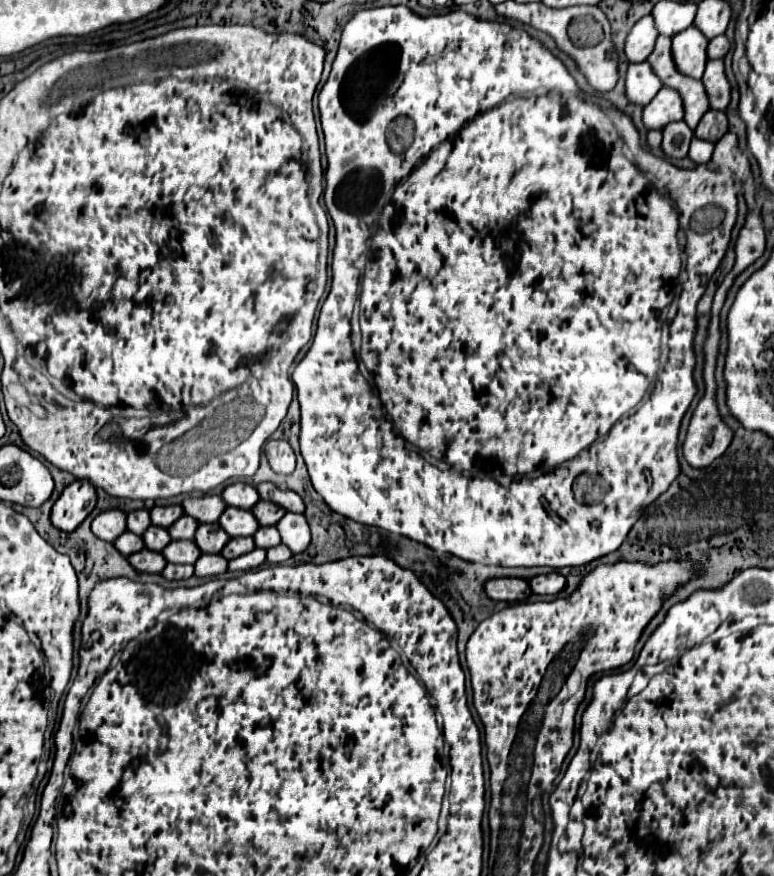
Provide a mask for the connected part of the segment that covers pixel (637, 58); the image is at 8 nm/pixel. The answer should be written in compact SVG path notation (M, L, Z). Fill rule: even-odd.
M649 16L641 18L627 34L627 40L625 40L627 60L629 62L643 62L647 58L649 50L653 50L655 38L657 38L657 32L653 30L653 18L649 18Z

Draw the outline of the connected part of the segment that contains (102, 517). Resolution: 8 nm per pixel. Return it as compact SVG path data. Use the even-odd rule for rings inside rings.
M105 510L99 516L93 518L91 530L97 538L105 542L113 542L117 536L121 536L127 530L125 524L125 512L123 510Z

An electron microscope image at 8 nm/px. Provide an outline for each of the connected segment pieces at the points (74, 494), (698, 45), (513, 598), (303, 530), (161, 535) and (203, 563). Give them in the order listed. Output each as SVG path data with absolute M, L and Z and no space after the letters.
M75 480L53 504L51 524L61 532L73 532L95 508L95 500L95 488L87 480Z
M693 26L683 30L681 34L673 36L671 40L671 56L675 62L677 72L681 72L683 76L701 80L701 74L705 70L705 46L707 46L707 38L701 36L699 30L695 30Z
M493 578L493 582L485 584L485 592L489 598L503 602L523 602L533 594L523 578Z
M287 512L279 522L277 522L277 530L281 534L281 542L285 546L289 546L289 550L293 554L303 552L309 546L311 534L309 534L309 526L303 514L293 514Z
M149 526L143 534L143 542L145 542L145 548L147 550L153 550L153 552L161 552L169 542L169 532L165 528L159 528L159 526Z
M203 554L195 564L195 576L207 578L207 576L219 576L227 572L227 560L221 558L221 554Z

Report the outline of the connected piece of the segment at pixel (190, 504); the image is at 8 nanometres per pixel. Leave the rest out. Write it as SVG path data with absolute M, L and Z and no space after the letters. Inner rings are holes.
M221 496L187 498L183 502L183 510L187 516L195 518L199 524L211 524L211 522L217 522L221 512L225 510L225 502Z

